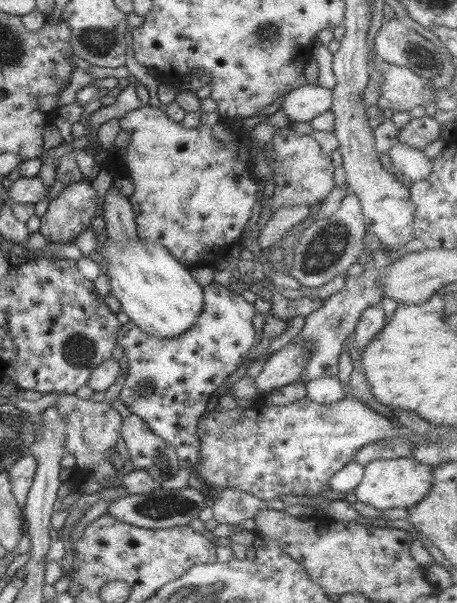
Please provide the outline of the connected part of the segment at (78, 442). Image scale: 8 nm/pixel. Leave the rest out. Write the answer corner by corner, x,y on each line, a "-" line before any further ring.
58,393
57,399
52,404
62,414
63,418
68,420
66,428
66,452
74,454
76,466
74,469
91,470
87,476
97,480
101,486
105,486
109,480
119,473
110,461
110,454
116,450
115,445
119,442
119,434
122,429
122,420
124,418
119,412
106,403
106,401
95,402
91,398
83,399
77,397
75,393

